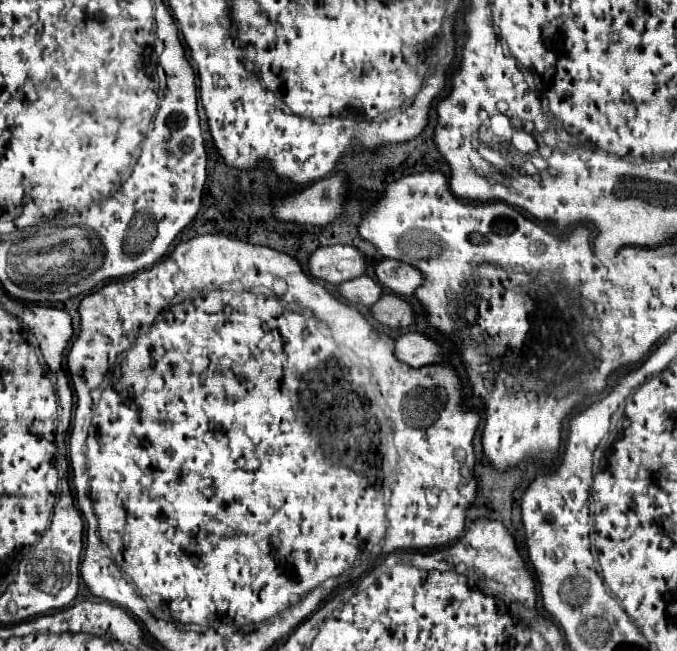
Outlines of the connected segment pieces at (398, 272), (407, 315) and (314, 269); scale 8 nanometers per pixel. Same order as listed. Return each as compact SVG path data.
M380 260L376 262L374 270L376 270L376 280L398 296L414 294L414 290L424 282L422 274L416 268L396 260Z
M390 292L382 294L380 300L370 306L370 316L388 328L406 328L414 322L410 304Z
M324 246L308 258L310 276L330 284L342 284L352 280L366 270L366 260L358 248L352 246Z

